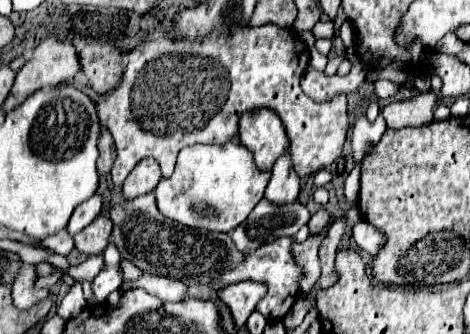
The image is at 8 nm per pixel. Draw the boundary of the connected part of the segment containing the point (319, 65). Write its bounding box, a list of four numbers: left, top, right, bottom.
[309,46,328,72]

